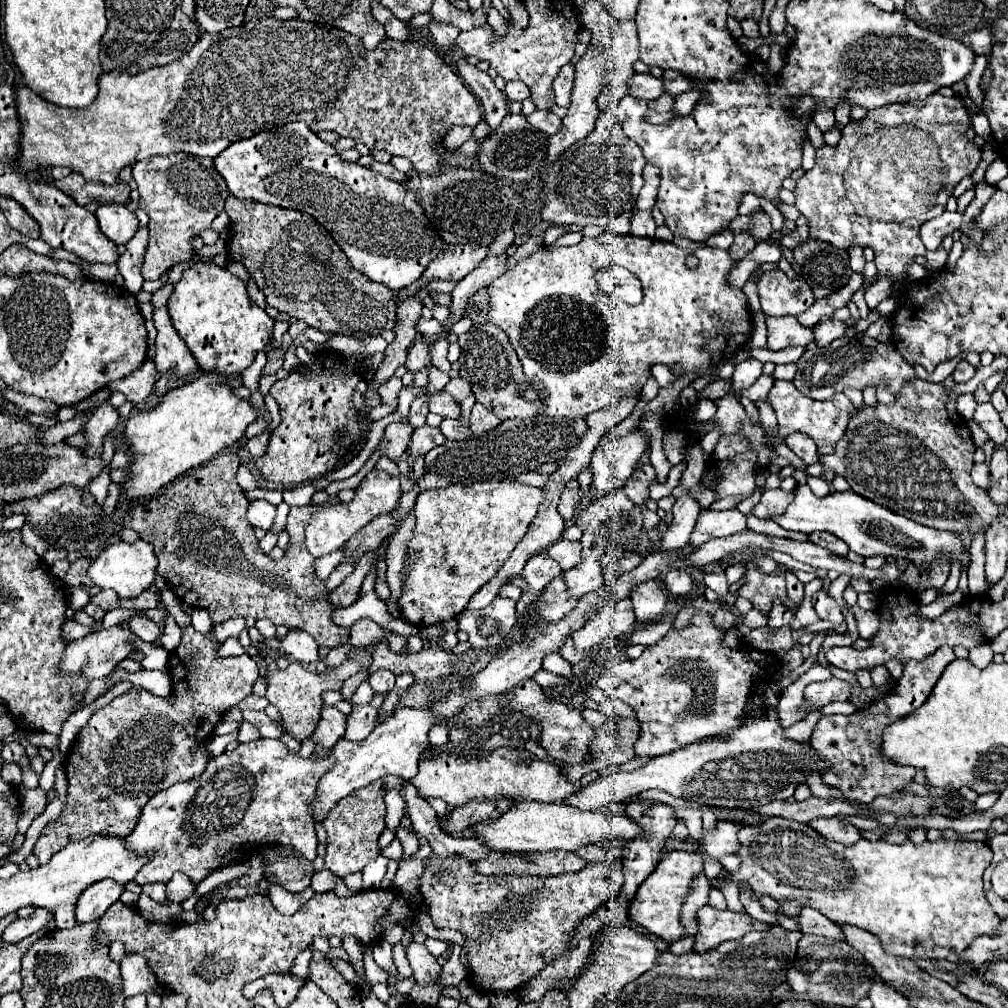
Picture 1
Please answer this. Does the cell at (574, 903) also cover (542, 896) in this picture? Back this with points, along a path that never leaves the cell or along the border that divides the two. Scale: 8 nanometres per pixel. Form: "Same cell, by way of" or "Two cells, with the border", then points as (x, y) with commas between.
Same cell, by way of (547, 903)

